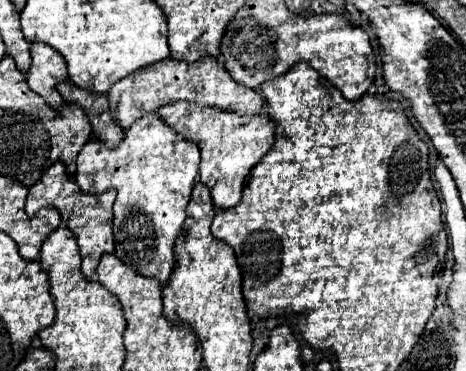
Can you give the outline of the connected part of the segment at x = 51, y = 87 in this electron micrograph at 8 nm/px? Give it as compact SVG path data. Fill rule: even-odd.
M47 44L31 46L33 64L27 72L27 84L37 92L53 110L61 110L63 98L57 92L57 84L67 80L67 66L63 56Z

